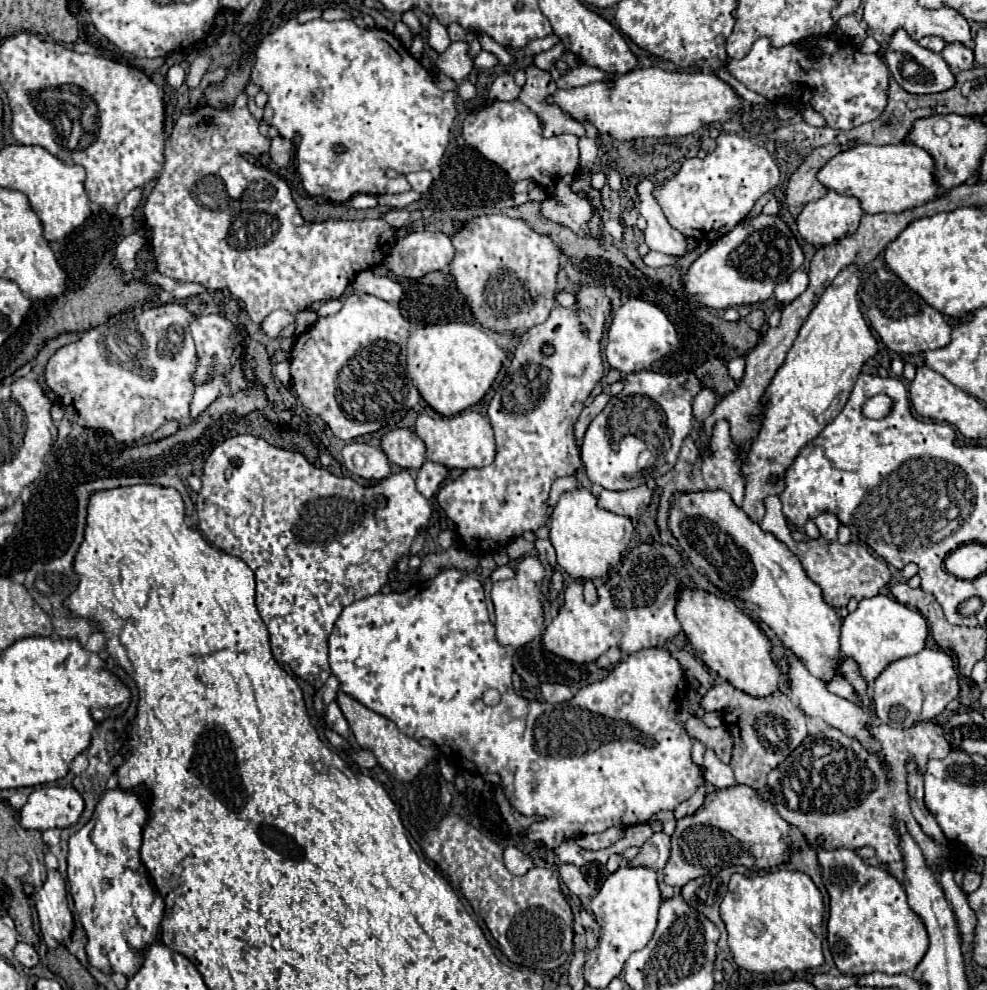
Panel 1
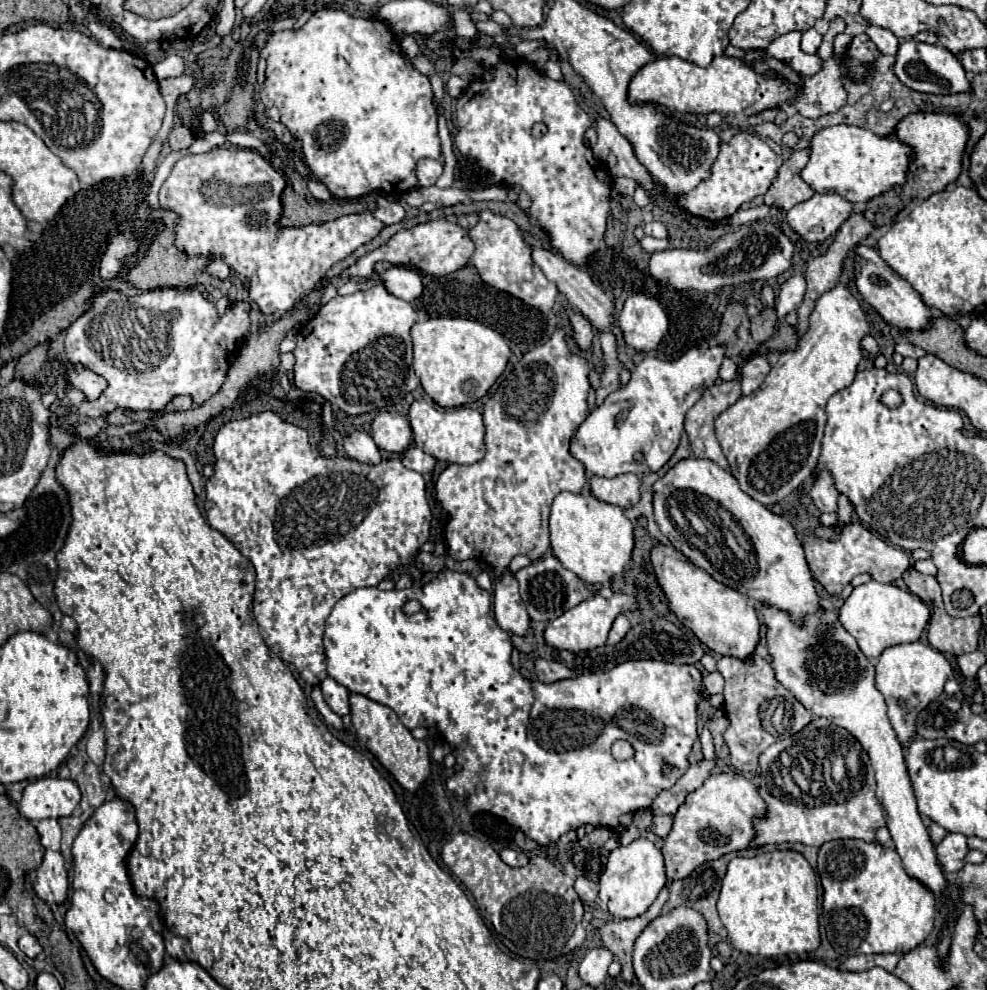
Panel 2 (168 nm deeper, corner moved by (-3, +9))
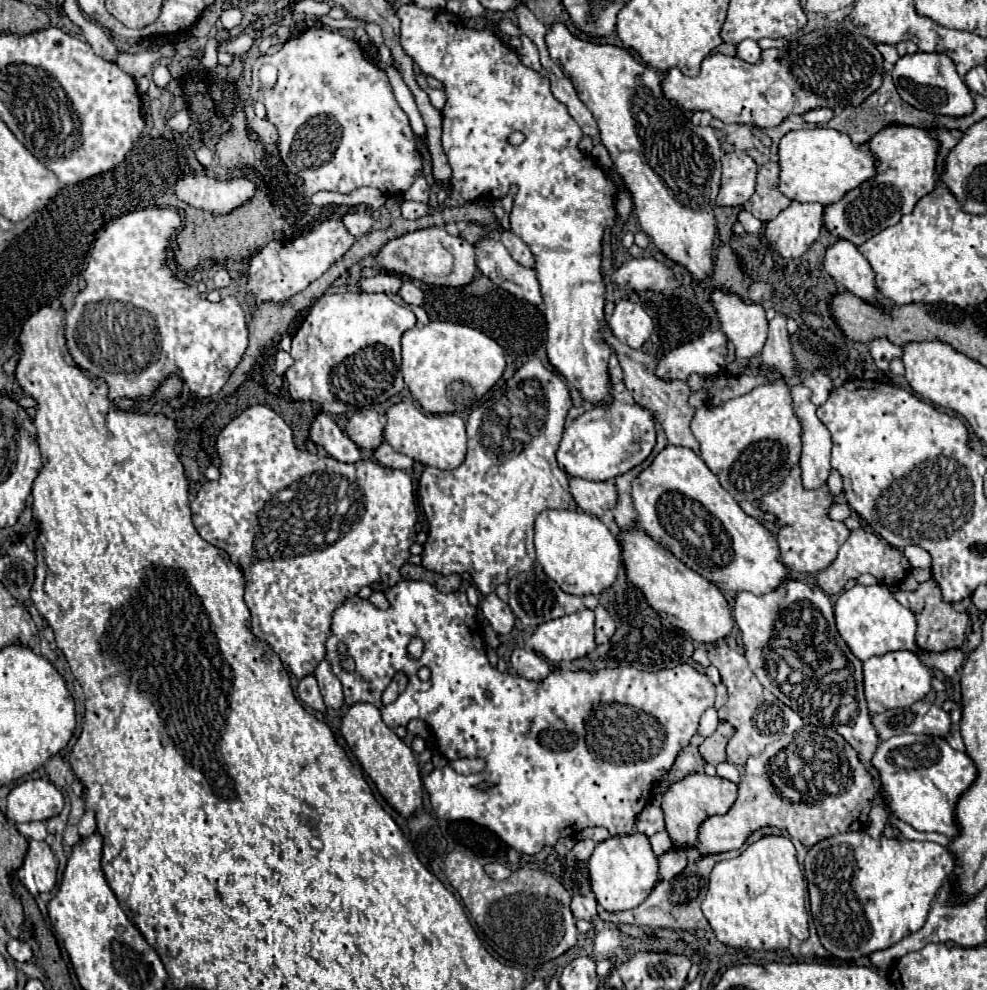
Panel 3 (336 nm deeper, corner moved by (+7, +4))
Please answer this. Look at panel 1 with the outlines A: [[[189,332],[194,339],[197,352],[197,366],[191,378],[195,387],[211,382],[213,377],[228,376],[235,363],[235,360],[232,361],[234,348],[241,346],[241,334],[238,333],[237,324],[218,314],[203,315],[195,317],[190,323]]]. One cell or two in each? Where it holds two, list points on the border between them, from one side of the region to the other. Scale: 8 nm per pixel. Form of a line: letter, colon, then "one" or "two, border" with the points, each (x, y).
A: one

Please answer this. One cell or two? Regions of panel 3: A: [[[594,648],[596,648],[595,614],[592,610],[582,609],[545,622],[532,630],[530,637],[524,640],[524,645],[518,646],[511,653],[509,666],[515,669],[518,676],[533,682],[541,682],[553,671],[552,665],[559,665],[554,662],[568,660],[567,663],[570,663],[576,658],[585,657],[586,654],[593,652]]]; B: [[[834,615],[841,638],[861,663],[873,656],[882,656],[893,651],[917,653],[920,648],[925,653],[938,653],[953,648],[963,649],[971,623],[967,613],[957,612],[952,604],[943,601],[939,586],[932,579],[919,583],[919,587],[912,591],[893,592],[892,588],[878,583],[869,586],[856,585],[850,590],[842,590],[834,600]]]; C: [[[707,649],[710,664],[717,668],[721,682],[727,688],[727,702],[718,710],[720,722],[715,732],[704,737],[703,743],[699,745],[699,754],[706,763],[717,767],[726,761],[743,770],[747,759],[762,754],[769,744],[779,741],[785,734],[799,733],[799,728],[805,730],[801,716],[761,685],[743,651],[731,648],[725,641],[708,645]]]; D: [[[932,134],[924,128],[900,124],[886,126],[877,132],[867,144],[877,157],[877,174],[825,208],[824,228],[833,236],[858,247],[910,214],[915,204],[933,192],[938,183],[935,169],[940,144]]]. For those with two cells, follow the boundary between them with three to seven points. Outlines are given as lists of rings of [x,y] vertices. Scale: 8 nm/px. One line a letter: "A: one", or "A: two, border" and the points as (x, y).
A: two, border (524, 644), (544, 657), (551, 665)
B: two, border (894, 592), (895, 598), (906, 606), (914, 616), (915, 640), (918, 648)
C: two, border (720, 721), (728, 721), (733, 729), (724, 747), (726, 760)
D: one

